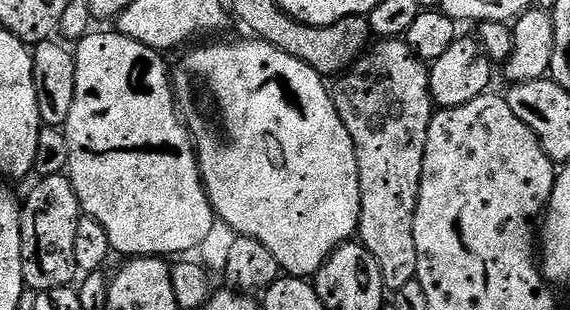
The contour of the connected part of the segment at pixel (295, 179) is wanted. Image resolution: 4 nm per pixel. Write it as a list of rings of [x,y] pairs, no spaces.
[[[257,38],[247,39],[230,40],[227,44],[202,42],[194,46],[199,46],[199,48],[191,47],[189,50],[183,51],[178,69],[175,67],[172,72],[174,99],[178,101],[182,119],[190,129],[190,135],[194,137],[194,149],[198,151],[198,169],[202,175],[202,185],[206,187],[210,205],[214,207],[215,217],[221,223],[223,220],[231,228],[231,233],[256,238],[256,242],[264,242],[264,246],[268,246],[268,251],[272,254],[272,258],[276,258],[279,269],[283,273],[299,278],[313,278],[318,275],[320,266],[324,266],[327,258],[341,244],[353,241],[358,231],[361,214],[361,186],[356,150],[334,105],[331,89],[323,76],[317,73],[312,66],[290,57],[267,41]]]

